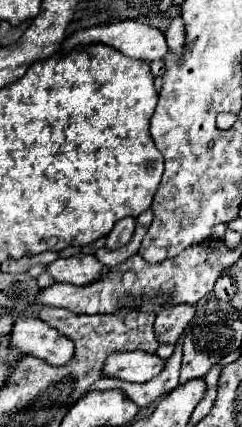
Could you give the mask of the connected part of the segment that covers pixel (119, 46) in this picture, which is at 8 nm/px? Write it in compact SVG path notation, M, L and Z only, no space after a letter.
M122 20L112 22L104 26L94 26L86 30L78 30L72 36L68 36L62 44L62 52L78 46L78 44L90 44L90 42L102 42L124 56L140 58L140 60L164 60L168 54L168 44L164 34L158 28L152 28L140 20Z

